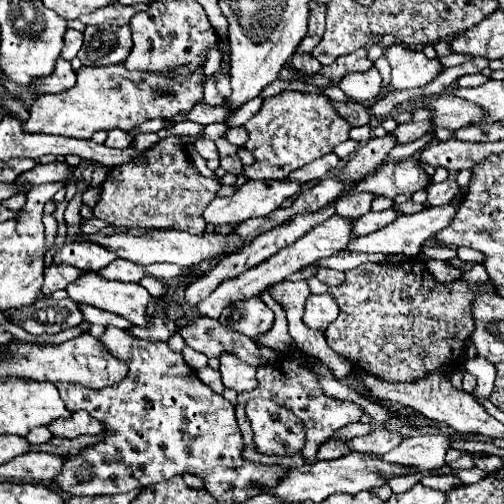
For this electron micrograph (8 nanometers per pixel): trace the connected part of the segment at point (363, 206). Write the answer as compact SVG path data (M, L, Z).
M360 191L360 193L352 193L352 195L344 195L340 199L336 199L336 213L342 217L362 217L370 211L370 203L372 203L374 195L368 195L368 191Z

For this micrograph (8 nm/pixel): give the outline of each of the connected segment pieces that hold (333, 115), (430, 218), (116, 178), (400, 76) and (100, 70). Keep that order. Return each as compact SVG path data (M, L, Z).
M282 91L280 95L270 97L270 103L262 103L262 109L252 119L248 119L244 127L248 131L248 141L244 147L256 159L252 165L244 167L244 175L248 179L284 179L292 171L312 163L314 159L332 153L338 143L350 139L348 137L350 125L336 113L332 101L320 93L310 93L310 91Z
M460 189L456 193L456 197L446 205L426 207L420 213L414 213L414 215L400 215L400 219L386 225L384 229L380 229L376 233L370 233L370 235L364 235L364 237L352 239L348 249L350 251L364 251L364 253L400 253L400 255L406 255L406 257L414 257L414 255L420 253L420 247L426 239L434 237L444 227L448 227L448 223L452 221L452 215L458 211L458 205L462 203L462 199L464 199L464 189Z
M166 137L146 151L148 165L128 163L112 167L102 183L94 217L126 229L180 229L188 233L202 233L206 229L206 221L202 217L204 207L212 203L220 183L202 177L192 163L188 163L184 151L184 143L178 137Z
M382 35L370 39L370 45L384 47L382 49L384 57L392 67L392 85L398 91L424 87L440 73L438 59L428 59L422 51L414 51L400 43L388 43L388 45L382 43L384 43Z
M122 63L112 67L80 67L76 71L76 85L58 95L40 95L30 107L30 119L24 123L26 133L54 133L64 137L76 139L90 139L96 131L110 131L110 129L124 129L132 131L138 129L148 119L156 117L174 117L174 115L188 115L198 103L202 103L202 81L204 69L194 71L192 75L184 75L184 79L172 79L172 75L152 75L146 73L146 83L140 83L140 71L128 71Z

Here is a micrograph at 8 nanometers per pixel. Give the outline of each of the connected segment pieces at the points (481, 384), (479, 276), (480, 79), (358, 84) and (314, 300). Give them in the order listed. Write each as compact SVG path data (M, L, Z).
M474 357L468 363L464 363L464 369L478 379L476 389L470 395L474 399L488 399L492 393L492 387L494 387L494 375L496 375L494 365L490 361L486 361L484 357Z
M476 263L470 271L466 271L462 275L462 279L466 279L468 283L484 283L484 281L488 281L488 273L484 271L482 263Z
M481 73L465 75L457 81L458 87L477 87L484 84L489 78Z
M368 69L364 73L350 73L340 81L340 89L356 101L366 101L372 99L380 93L380 85L382 85L382 77L378 73L378 69Z
M324 293L324 295L310 295L306 301L306 311L304 311L304 323L310 329L316 331L326 331L326 327L338 317L338 305L334 299Z

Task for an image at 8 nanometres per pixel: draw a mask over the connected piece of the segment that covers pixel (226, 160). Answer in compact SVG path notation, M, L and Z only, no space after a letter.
M230 155L230 157L220 157L220 165L228 171L228 173L242 173L242 161L236 157L236 155Z

